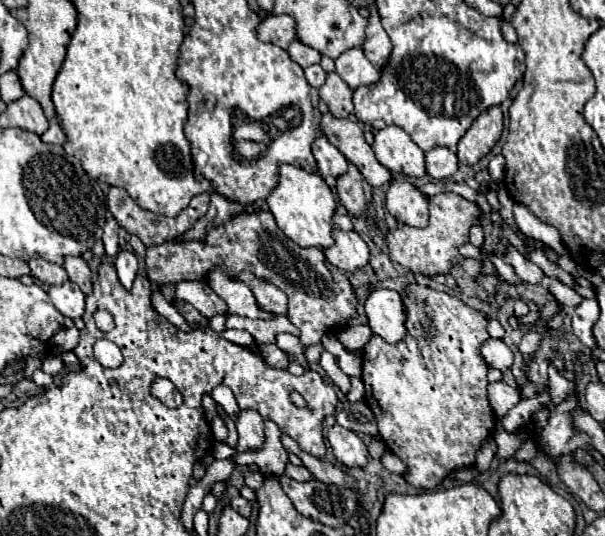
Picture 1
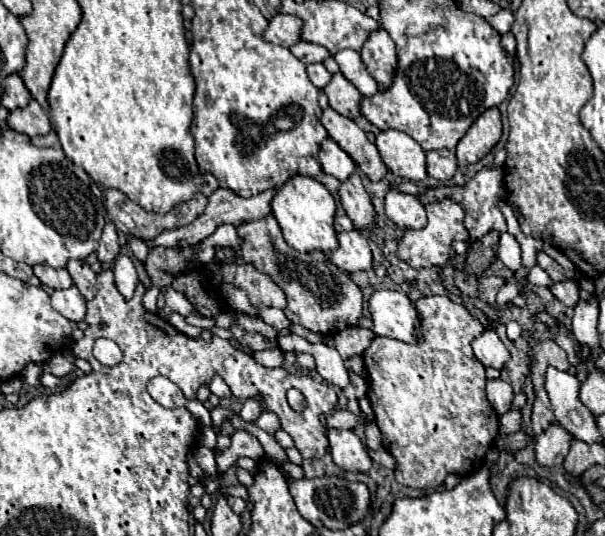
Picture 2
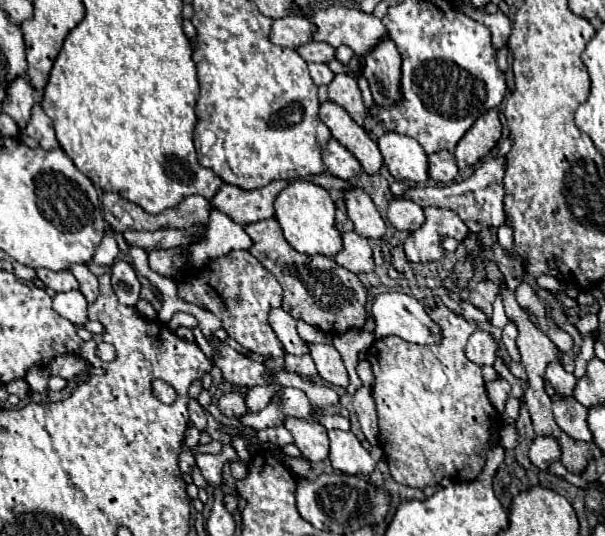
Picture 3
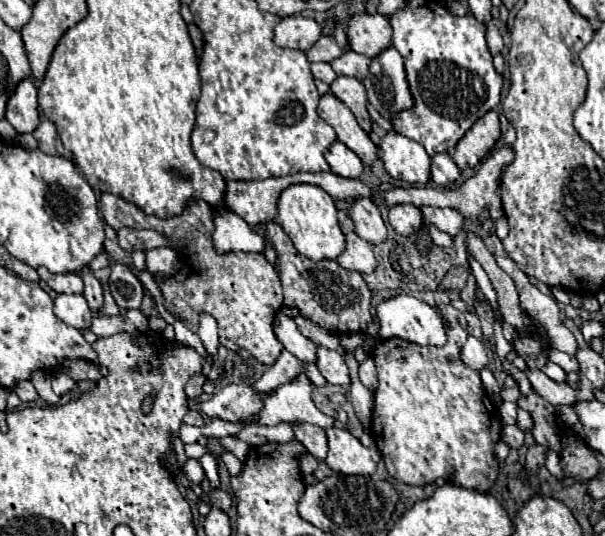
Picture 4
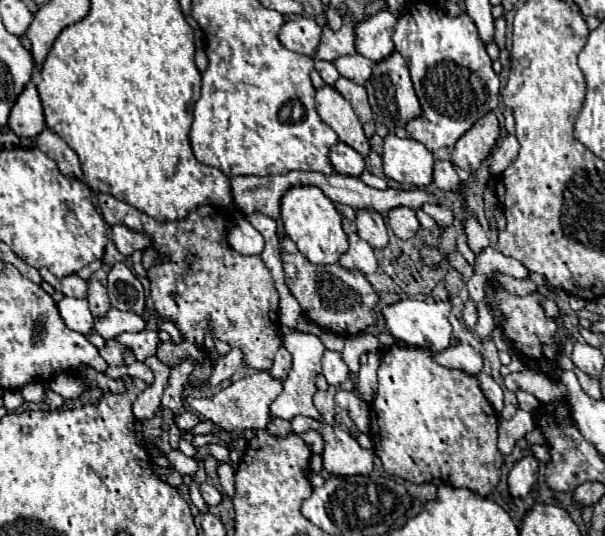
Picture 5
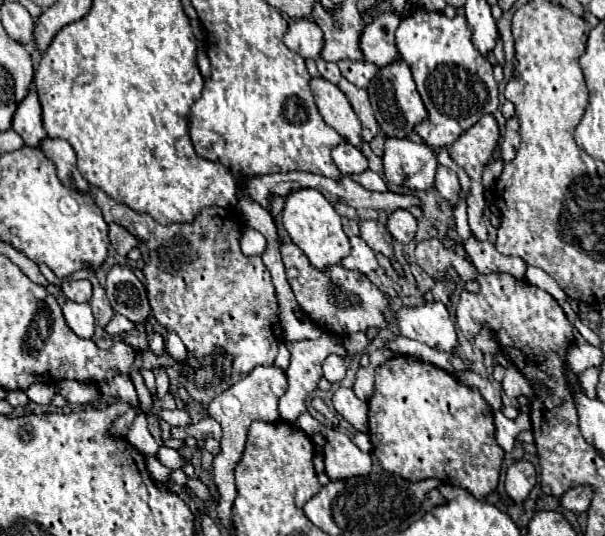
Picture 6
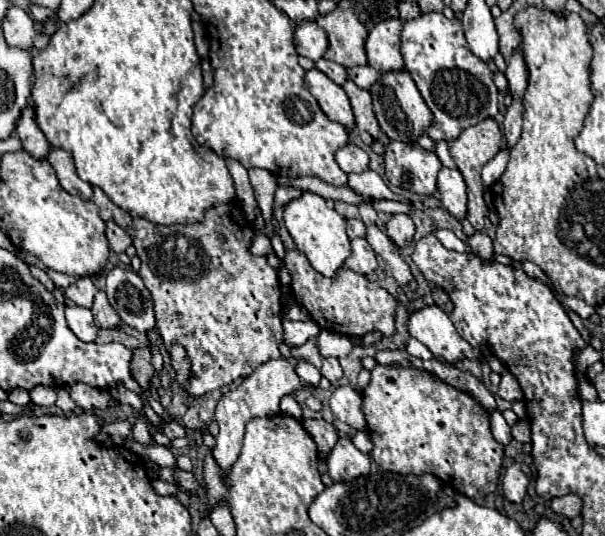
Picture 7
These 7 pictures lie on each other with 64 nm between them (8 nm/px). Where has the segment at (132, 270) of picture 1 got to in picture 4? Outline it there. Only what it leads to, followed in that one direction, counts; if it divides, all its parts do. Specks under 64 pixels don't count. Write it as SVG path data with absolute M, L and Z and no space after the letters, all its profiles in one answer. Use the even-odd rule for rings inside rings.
M116 262L112 266L112 274L110 274L108 284L110 284L110 292L120 308L126 308L126 310L140 308L144 288L142 288L138 276L126 264Z

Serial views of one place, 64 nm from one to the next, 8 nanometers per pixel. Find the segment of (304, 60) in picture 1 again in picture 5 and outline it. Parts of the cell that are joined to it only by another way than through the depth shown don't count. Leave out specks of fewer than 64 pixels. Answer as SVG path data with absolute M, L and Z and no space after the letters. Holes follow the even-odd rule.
M346 16L340 32L332 32L328 26L322 28L322 40L314 52L314 58L334 62L336 58L354 54L354 52L356 52L356 48L354 48L354 18Z

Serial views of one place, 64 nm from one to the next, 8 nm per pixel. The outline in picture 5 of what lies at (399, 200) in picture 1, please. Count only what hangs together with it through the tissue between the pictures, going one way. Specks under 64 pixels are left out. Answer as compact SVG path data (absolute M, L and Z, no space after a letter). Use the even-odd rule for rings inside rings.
M400 206L400 208L394 208L388 212L388 224L390 228L394 230L394 234L402 240L408 240L408 238L414 238L418 228L420 228L420 222L416 218L416 212L412 208L406 208L406 206Z

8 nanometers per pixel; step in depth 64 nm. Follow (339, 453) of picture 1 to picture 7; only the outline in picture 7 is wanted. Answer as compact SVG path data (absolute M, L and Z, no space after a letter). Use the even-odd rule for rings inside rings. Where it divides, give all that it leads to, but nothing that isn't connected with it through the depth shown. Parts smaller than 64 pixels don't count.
M346 436L338 438L336 446L330 450L326 458L326 464L328 464L328 474L334 482L354 480L370 472L370 456L360 452Z

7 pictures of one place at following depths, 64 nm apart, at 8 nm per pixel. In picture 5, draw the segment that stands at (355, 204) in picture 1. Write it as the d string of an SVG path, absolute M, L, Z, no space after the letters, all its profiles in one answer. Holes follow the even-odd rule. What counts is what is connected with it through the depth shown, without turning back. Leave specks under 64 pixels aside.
M360 208L360 210L356 210L354 220L358 226L358 236L362 240L366 240L372 248L386 248L388 246L388 232L386 232L380 212Z

